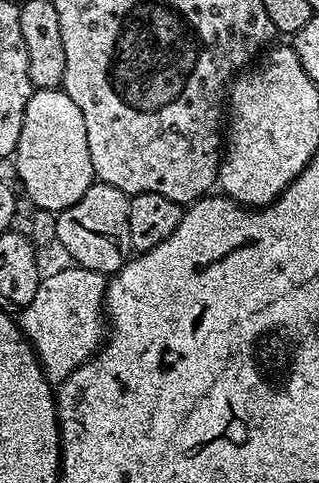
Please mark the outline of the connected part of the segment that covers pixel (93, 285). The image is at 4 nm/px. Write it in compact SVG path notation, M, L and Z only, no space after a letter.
M67 265L64 271L44 274L33 301L29 301L29 305L18 312L19 329L31 342L31 348L43 364L45 377L53 385L65 381L73 369L77 369L99 350L105 335L107 280L108 276L93 269Z

